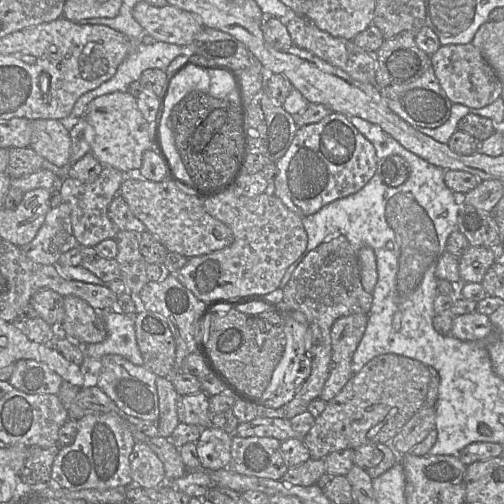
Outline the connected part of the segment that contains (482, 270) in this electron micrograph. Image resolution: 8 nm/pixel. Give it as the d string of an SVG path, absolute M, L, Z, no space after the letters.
M470 246L459 258L462 283L481 283L488 269L498 260L498 249Z

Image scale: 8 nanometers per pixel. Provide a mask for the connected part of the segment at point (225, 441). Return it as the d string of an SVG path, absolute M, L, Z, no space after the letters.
M209 425L197 441L197 454L201 467L206 471L227 468L231 460L232 435Z

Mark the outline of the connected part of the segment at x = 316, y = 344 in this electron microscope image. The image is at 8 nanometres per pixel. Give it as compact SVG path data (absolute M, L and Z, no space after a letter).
M333 236L311 250L299 263L283 288L283 312L302 312L310 327L311 372L294 398L279 408L256 406L258 417L292 419L307 410L314 399L320 397L331 368L331 328L334 322L351 314L368 315L372 306L372 294L364 290L360 280L360 264L357 252L348 239Z

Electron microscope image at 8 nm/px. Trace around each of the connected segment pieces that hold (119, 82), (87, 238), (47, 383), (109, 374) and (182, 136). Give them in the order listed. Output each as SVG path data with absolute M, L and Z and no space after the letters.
M135 42L132 51L119 65L115 75L96 89L83 94L76 101L68 122L81 118L88 104L95 98L113 92L127 92L130 83L139 80L142 72L146 69L157 68L165 71L175 58L186 53L186 47L172 43Z
M103 167L100 175L92 182L81 182L71 177L61 180L58 190L62 202L69 204L71 208L72 231L79 246L94 247L106 239L116 237L119 230L108 217L108 207L126 176L126 173L115 168Z
M19 360L8 382L26 394L58 395L64 380L43 363Z
M111 354L102 358L102 367L97 386L126 415L146 422L157 423L159 418L159 404L156 378L157 376L144 365L135 365L122 356Z
M189 65L183 70L176 72L170 79L168 92L164 101L164 110L160 122L160 146L166 156L172 175L190 189L198 188L204 193L212 194L226 189L228 183L233 178L244 150L243 132L240 122L240 113L238 108L238 96L234 80L229 73L222 70L210 70L209 72L194 66Z

